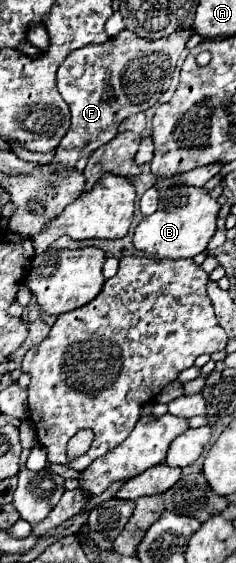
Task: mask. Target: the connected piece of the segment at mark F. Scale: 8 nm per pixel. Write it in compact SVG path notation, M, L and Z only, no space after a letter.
M121 30L103 44L91 44L71 52L57 70L57 88L71 108L71 126L49 164L65 166L71 172L79 158L91 156L99 146L113 140L117 126L127 116L155 106L171 84L177 58L189 36L189 30L183 30L149 42L131 30Z

